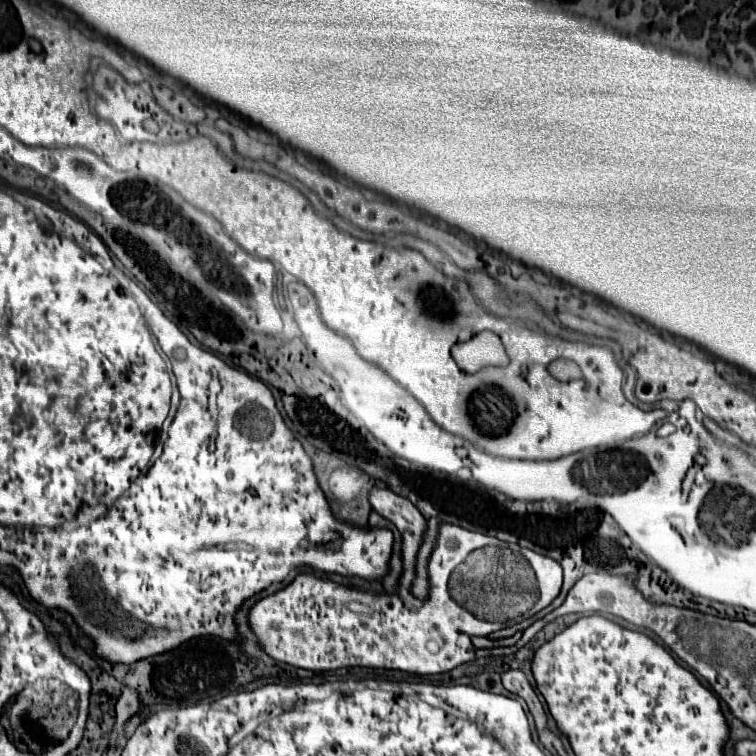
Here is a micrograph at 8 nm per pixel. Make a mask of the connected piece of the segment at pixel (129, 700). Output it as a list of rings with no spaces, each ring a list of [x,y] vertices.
[[[123,687],[121,697],[117,699],[117,705],[115,705],[115,729],[113,729],[115,735],[125,731],[125,725],[139,711],[139,705],[141,705],[139,693],[131,687]]]

